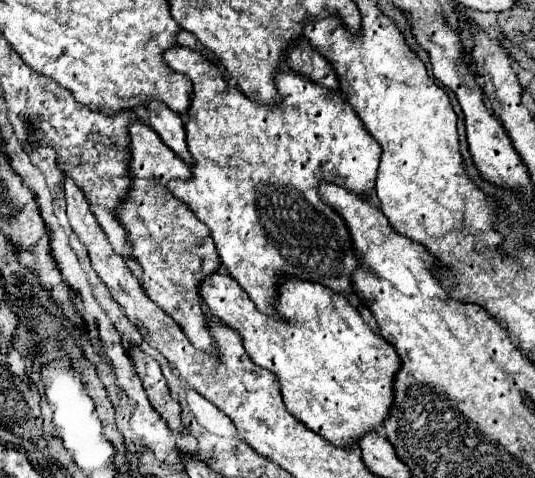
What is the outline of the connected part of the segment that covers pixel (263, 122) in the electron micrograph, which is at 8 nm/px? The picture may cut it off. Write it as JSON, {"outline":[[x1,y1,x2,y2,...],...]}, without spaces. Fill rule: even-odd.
{"outline":[[172,46,164,52,164,60,172,70,184,74,192,82,190,106,184,116,186,144,192,156,192,178,170,180,168,190,178,200,186,202,186,206,196,212,196,218,210,228,220,262,228,274,242,286,260,312,274,312,272,296,282,274,324,284,338,294,352,292,350,278,356,260,348,228,344,220,318,198,318,182,330,180,358,194,370,194,374,188,374,172,382,148,378,148,378,142,366,132,354,108,350,108,338,92,290,68,280,68,274,74,280,102,262,104,244,96,238,87,229,92,220,70,204,64,204,56,190,48]]}

